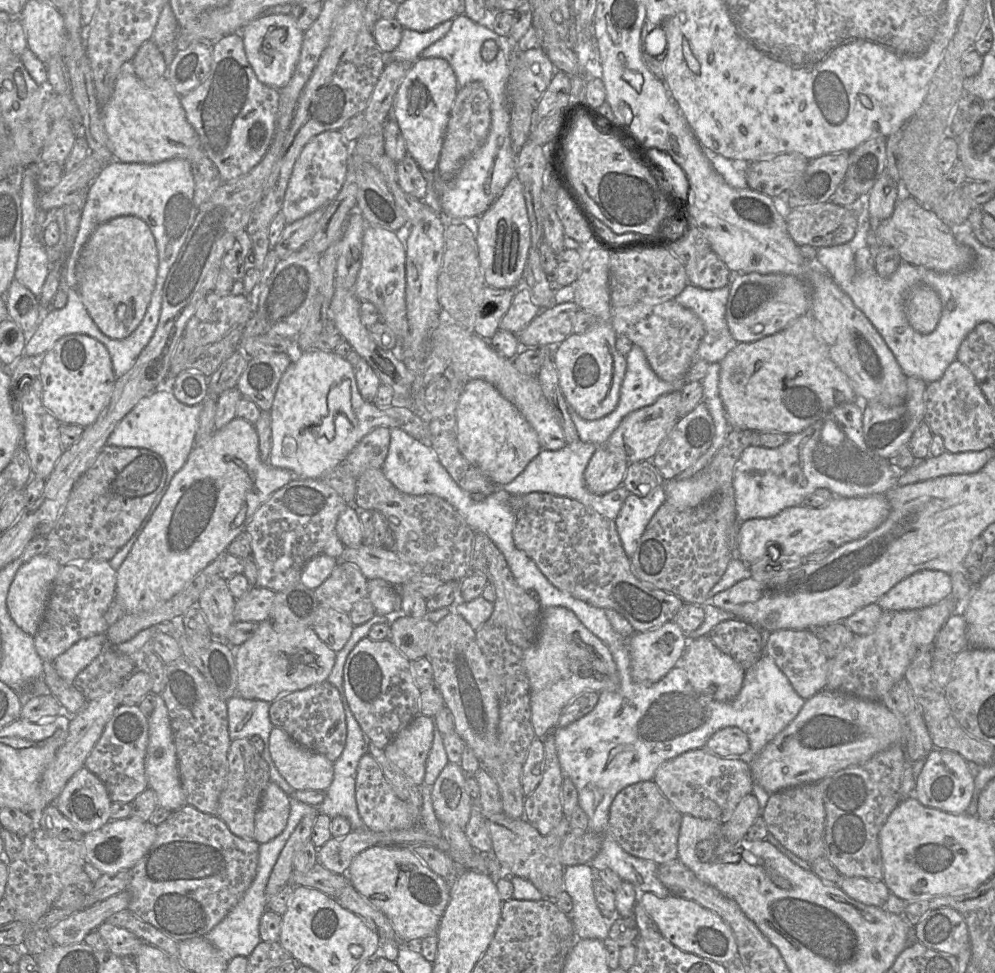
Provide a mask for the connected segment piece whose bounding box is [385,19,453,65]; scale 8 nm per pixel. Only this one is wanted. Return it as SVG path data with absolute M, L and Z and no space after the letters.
M447 20L437 27L426 31L418 32L403 28L402 38L396 49L386 53L386 65L389 62L403 62L413 64L415 60L421 57L423 51L443 38L451 29L453 20Z

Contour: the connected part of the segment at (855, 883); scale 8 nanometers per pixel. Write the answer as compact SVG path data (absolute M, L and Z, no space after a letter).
M842 877L839 887L852 899L876 907L881 907L890 895L886 884L878 879Z

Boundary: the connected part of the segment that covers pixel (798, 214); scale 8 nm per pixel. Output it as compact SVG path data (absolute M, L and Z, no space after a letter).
M832 202L792 209L785 217L785 222L789 236L798 247L809 245L823 248L846 244L854 238L857 229L854 212Z

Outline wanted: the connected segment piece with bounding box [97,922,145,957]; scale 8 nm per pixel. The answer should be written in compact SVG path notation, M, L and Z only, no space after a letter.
M107 922L97 928L111 953L118 957L135 957L143 942L133 932Z

